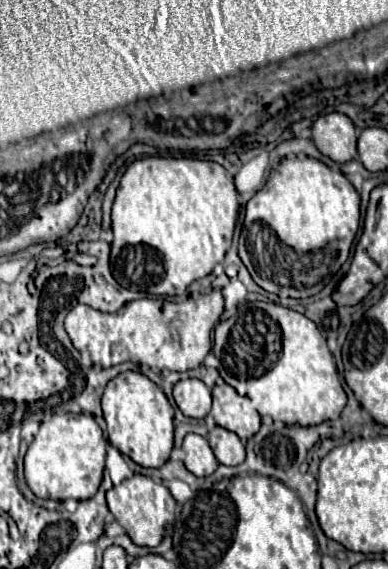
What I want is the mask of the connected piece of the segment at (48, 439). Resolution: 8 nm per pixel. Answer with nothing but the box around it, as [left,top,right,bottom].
[25,415,107,499]

